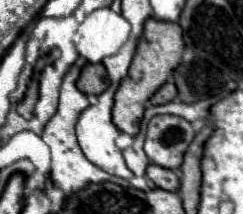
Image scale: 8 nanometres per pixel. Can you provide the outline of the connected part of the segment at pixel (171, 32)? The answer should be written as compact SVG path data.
M147 19L145 31L137 43L135 57L131 61L127 77L121 81L117 93L115 93L115 107L113 107L113 123L129 135L139 133L139 123L145 111L145 103L151 99L151 95L167 81L169 73L181 63L181 55L185 49L183 43L183 33L177 23L171 21L157 21L157 19Z

